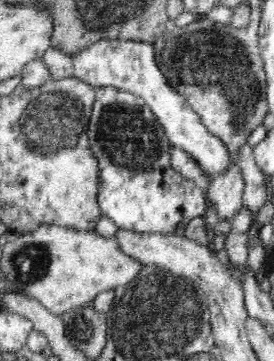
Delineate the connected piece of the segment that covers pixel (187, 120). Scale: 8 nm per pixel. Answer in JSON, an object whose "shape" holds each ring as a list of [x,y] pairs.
{"shape":[[[102,39],[87,46],[77,53],[68,54],[58,47],[48,47],[43,56],[44,63],[50,71],[50,80],[62,80],[75,76],[92,85],[112,86],[135,94],[151,108],[157,121],[162,125],[169,142],[175,148],[186,151],[203,170],[204,178],[212,182],[222,173],[228,172],[233,164],[229,147],[213,135],[202,123],[199,114],[191,108],[187,100],[168,84],[167,78],[155,64],[155,52],[152,42],[132,41],[124,39]]]}

